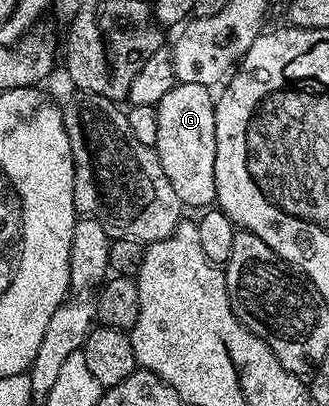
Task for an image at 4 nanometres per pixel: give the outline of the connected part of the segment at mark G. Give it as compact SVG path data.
M176 83L169 91L165 91L165 95L161 95L158 105L154 106L157 123L156 143L153 146L155 154L159 157L161 163L161 171L165 171L165 179L169 179L169 183L173 187L173 191L177 191L177 199L180 206L187 207L192 205L195 211L202 210L204 207L210 206L215 201L215 103L216 98L211 97L212 90L201 83Z

